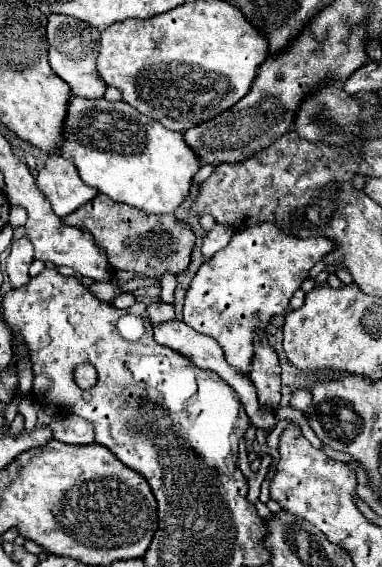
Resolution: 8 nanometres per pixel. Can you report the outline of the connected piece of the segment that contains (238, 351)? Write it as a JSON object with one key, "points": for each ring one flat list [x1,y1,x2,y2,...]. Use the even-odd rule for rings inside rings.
{"points":[[270,221,238,229,230,243,206,261,192,279,184,301,184,323,216,339,222,345,226,359,232,361,236,369,244,369,244,373,248,373,254,331,266,331,272,315,286,311,290,297,300,289,308,271,334,249,334,239,300,239]]}

